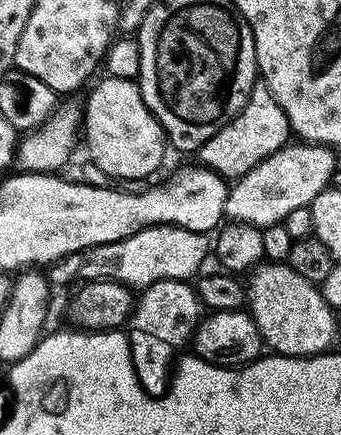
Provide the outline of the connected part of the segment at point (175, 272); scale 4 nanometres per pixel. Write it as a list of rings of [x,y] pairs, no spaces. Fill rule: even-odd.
[[[151,225],[148,229],[138,231],[121,241],[95,245],[92,249],[83,249],[63,258],[64,273],[68,277],[77,277],[77,282],[117,281],[127,285],[133,291],[139,291],[159,281],[188,281],[201,272],[200,264],[204,256],[210,253],[210,241],[203,233],[179,229],[177,225]]]

